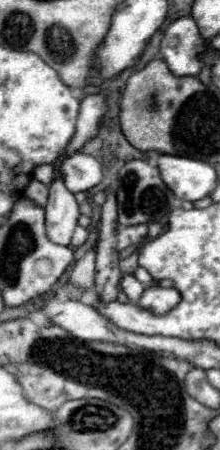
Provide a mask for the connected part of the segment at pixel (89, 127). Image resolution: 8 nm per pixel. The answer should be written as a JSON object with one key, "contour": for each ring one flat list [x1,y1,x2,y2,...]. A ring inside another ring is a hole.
{"contour":[[89,95,83,99,79,109,79,119,77,119,77,131,71,143,67,145,67,153,79,151,83,143,95,135,95,129,103,117,103,105,105,105,103,95]]}

